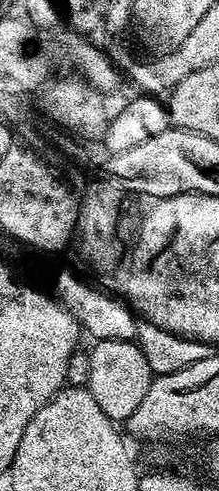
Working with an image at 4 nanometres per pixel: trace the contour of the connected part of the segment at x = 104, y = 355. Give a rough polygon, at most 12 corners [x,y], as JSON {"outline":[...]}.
{"outline":[[136,341],[91,346],[86,388],[127,422],[153,371]]}

